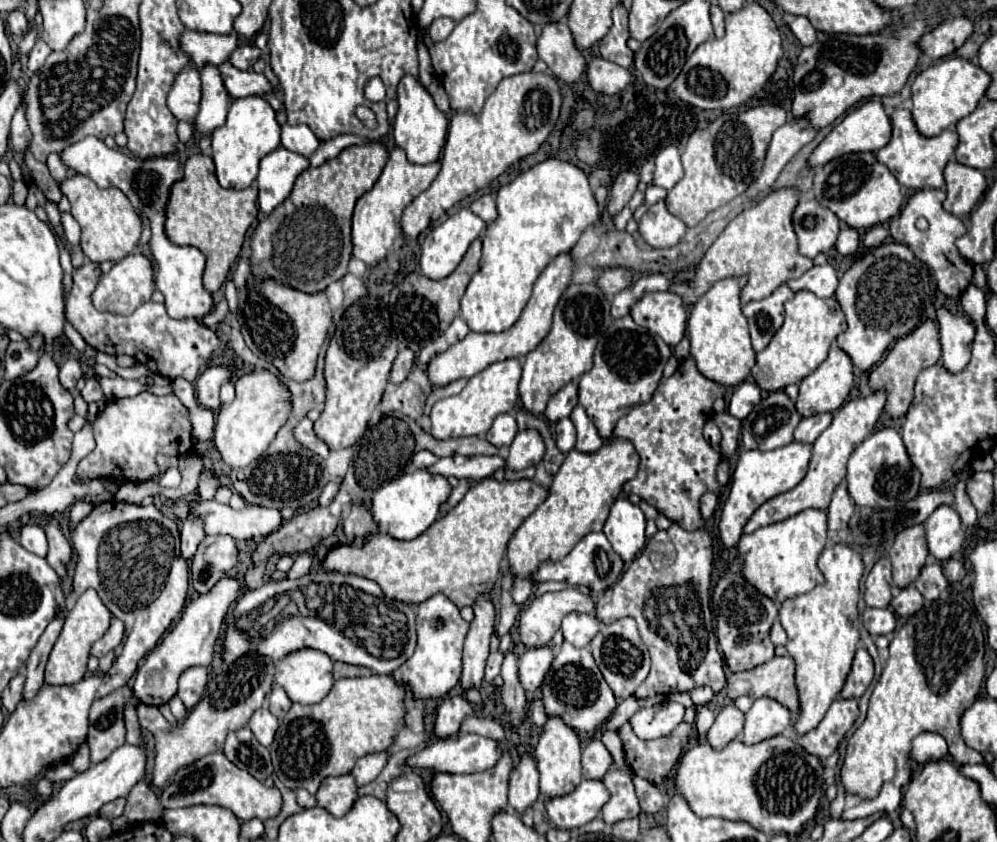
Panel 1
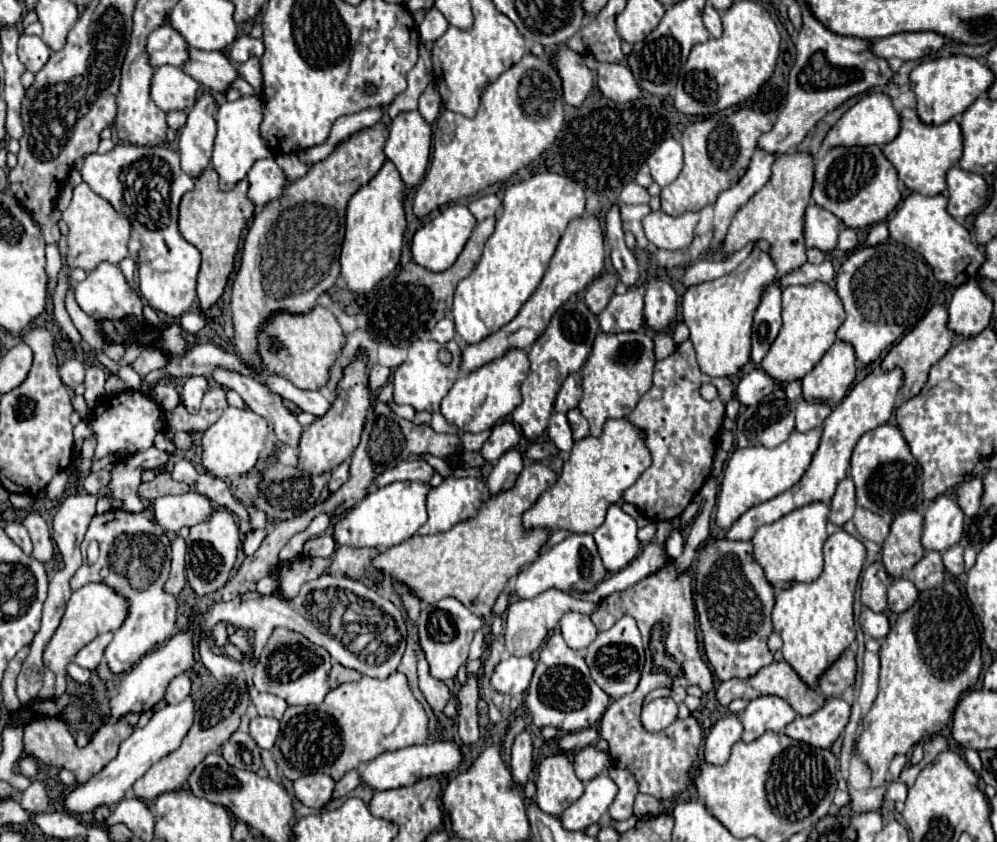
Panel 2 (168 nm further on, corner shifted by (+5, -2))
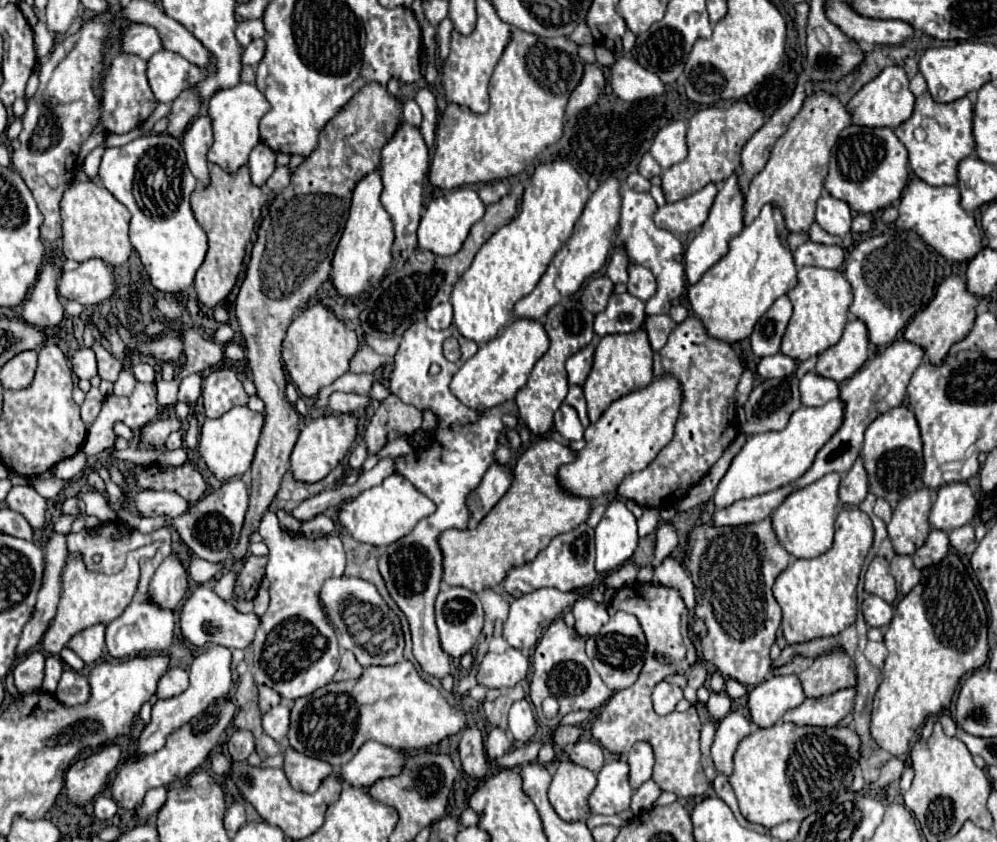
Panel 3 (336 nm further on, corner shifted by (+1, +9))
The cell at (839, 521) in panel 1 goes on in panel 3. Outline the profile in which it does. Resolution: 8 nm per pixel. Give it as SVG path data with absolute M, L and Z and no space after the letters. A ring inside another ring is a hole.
M859 458L853 468L843 474L841 478L841 486L839 486L839 498L843 504L861 504L865 500L869 492L869 486L867 486L867 470L863 466L863 460Z

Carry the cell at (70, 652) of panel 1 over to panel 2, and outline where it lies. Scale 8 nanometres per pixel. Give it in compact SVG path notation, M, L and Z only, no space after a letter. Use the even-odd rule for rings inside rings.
M89 583L77 591L73 591L69 603L67 603L67 611L61 619L61 625L57 627L55 635L51 637L51 641L45 647L43 653L43 661L45 667L49 671L55 673L55 695L65 693L67 687L67 665L75 659L75 655L87 645L91 643L97 635L107 633L107 631L115 631L121 627L121 623L125 621L127 615L127 603L125 599L121 599L113 589L101 585L101 583Z

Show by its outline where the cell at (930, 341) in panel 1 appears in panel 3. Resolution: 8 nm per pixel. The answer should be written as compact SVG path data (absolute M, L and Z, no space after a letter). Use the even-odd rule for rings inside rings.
M947 276L939 288L937 288L937 294L935 298L931 300L931 304L921 310L919 314L915 314L915 318L911 320L911 324L905 328L905 340L909 342L915 342L915 344L921 344L929 356L929 362L931 364L941 364L941 360L947 356L949 348L955 344L955 342L961 342L969 330L973 328L973 320L975 320L975 310L979 306L981 298L971 294L967 290L967 284L961 276Z

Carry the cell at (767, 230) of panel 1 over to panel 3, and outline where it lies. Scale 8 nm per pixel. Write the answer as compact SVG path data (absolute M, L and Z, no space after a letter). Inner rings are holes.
M813 92L805 98L801 112L789 124L789 130L775 142L765 168L753 178L745 196L745 224L759 216L765 204L777 204L785 212L787 228L793 232L809 230L815 220L815 204L823 192L829 170L829 150L839 132L851 124L851 114L833 92Z

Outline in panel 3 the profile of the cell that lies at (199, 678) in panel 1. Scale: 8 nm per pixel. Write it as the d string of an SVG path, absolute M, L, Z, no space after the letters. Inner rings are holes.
M175 668L175 670L167 670L159 684L157 684L157 698L159 700L165 700L165 698L171 698L171 696L177 696L181 694L185 688L189 686L189 678L187 678L187 672L181 670L181 668Z

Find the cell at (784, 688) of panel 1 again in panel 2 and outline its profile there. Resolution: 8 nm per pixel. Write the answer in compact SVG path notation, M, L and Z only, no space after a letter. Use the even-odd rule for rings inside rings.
M775 661L763 669L759 669L753 677L749 679L729 679L729 681L723 681L717 689L717 701L721 705L729 705L733 699L741 697L741 699L755 699L755 697L761 697L761 695L775 695L775 697L781 697L785 699L793 711L797 715L811 715L813 711L817 711L817 707L823 705L823 697L819 695L819 691L809 691L807 685L799 679L799 675L791 669L791 665L787 661Z

